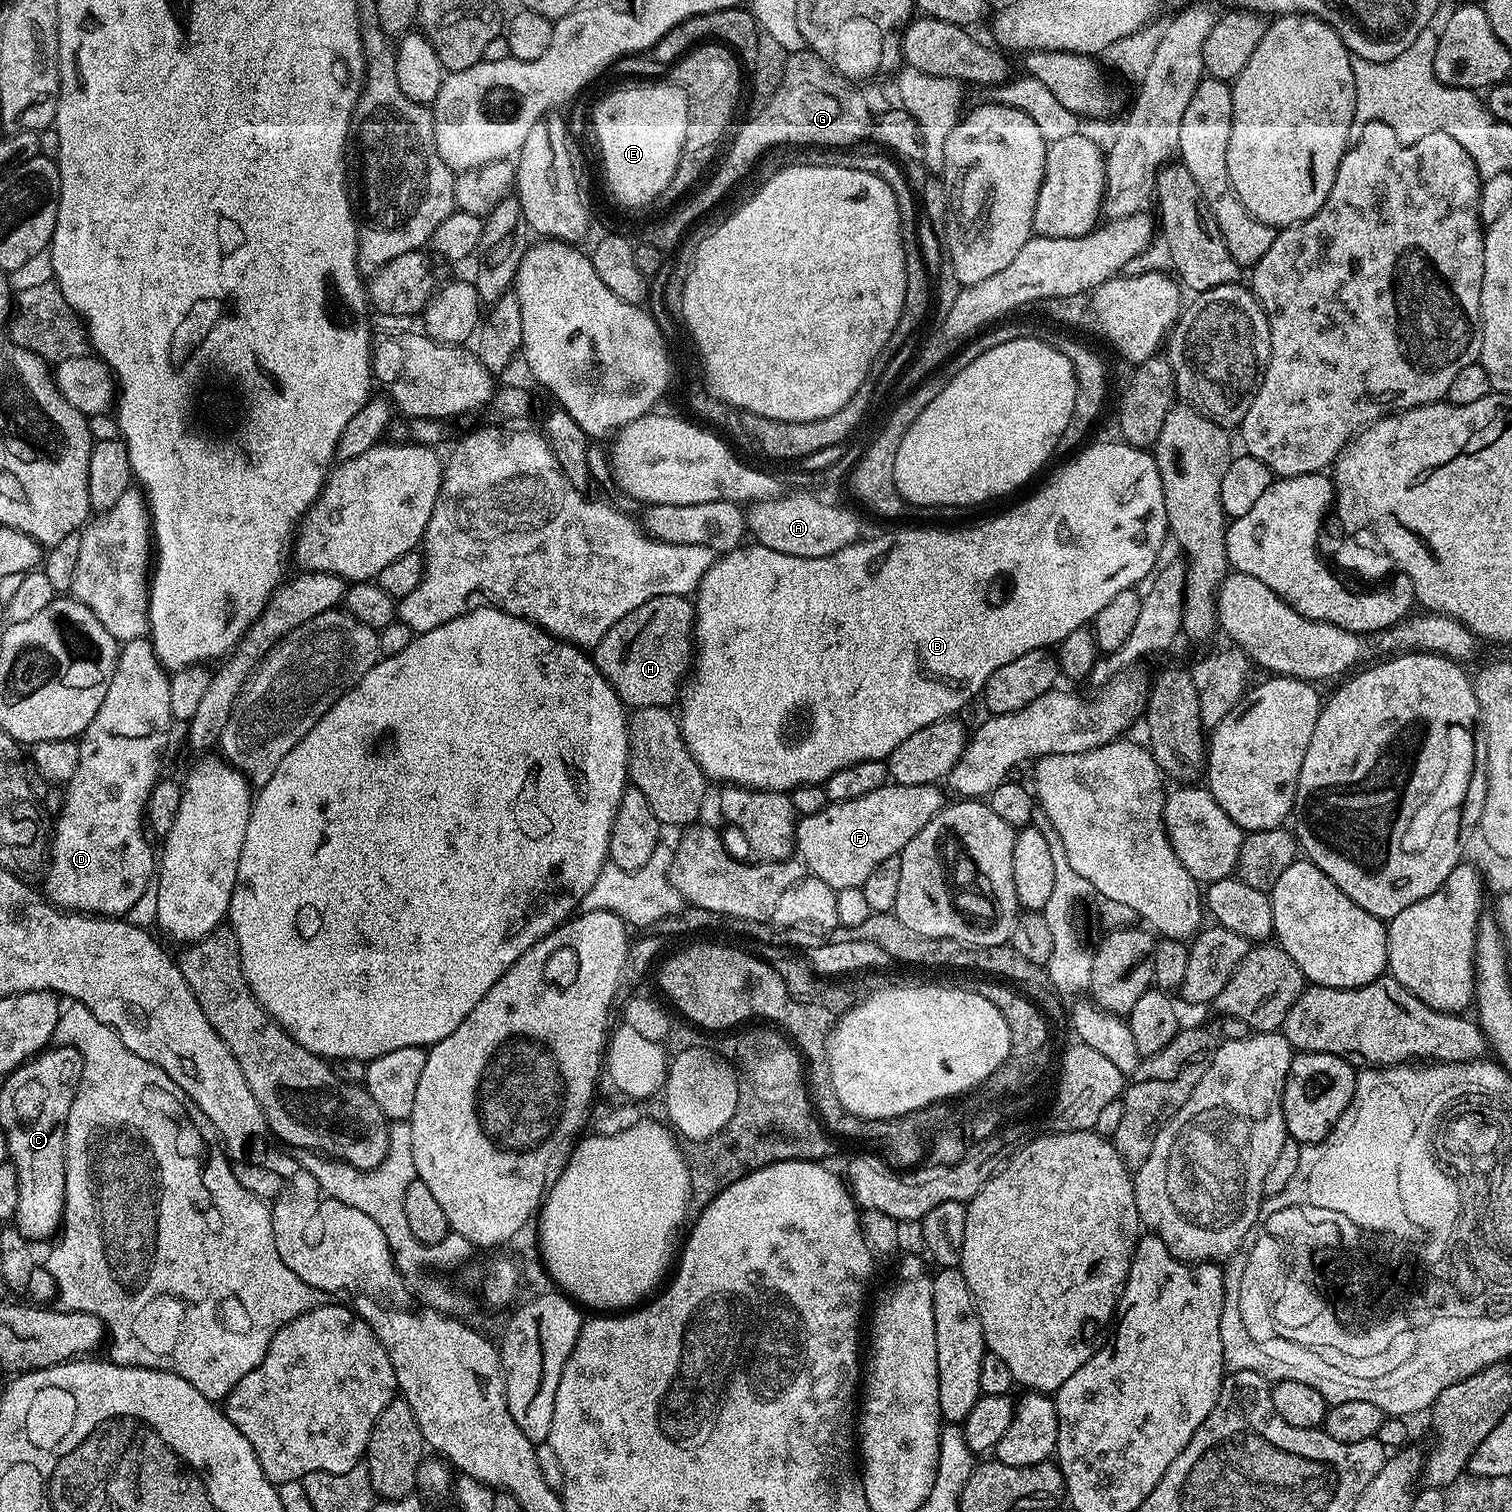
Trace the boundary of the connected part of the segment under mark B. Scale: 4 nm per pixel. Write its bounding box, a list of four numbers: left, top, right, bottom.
[678,440,1169,794]

